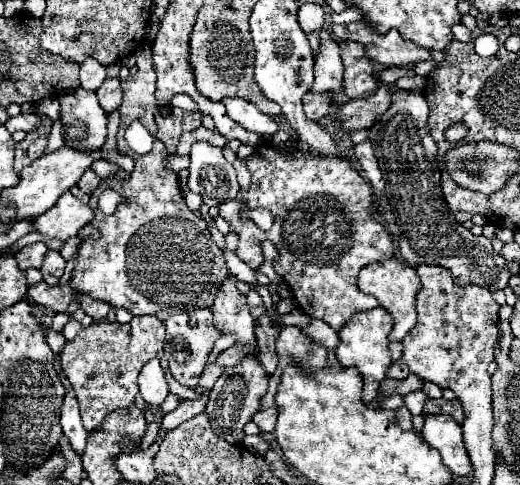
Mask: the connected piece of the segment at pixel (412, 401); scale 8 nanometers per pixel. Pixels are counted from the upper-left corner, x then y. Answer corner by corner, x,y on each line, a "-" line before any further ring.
413,391
413,393
405,395
403,401
405,401
405,405
407,405
411,415
421,415
423,413
423,405
427,401
427,395
423,391

